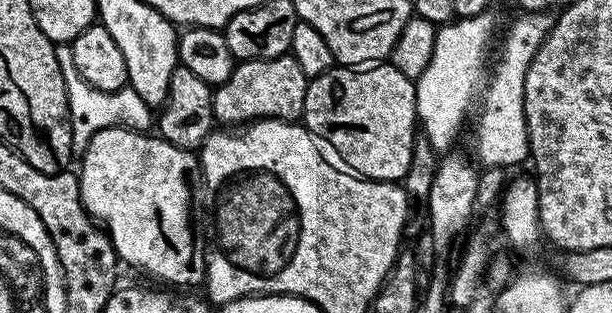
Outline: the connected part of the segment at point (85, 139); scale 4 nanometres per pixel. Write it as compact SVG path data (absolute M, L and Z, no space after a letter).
M66 44L57 47L60 72L64 76L64 84L68 92L68 104L70 105L70 127L74 133L74 153L81 156L88 148L92 136L104 128L113 126L125 126L128 130L146 132L152 126L152 108L140 96L129 88L123 88L117 92L97 90L89 86L76 72L76 64L72 60L70 46Z

